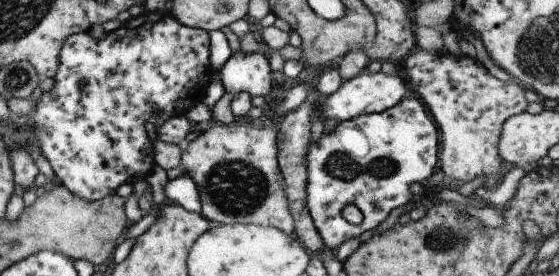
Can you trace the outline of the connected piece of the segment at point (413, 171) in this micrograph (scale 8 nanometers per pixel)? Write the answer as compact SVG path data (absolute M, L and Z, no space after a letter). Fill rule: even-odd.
M409 95L394 106L380 111L340 121L328 134L322 133L316 141L309 141L304 155L305 195L304 204L325 248L343 252L365 230L378 226L392 208L402 206L415 198L410 191L412 184L422 184L437 171L439 141L437 126L428 117L420 100ZM352 204L362 214L359 224L350 224L340 215L340 210Z

